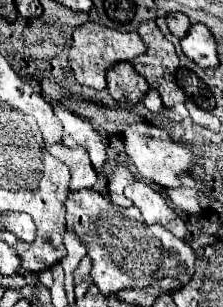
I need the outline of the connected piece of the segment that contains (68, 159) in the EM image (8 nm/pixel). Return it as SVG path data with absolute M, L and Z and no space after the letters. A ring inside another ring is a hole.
M48 145L48 153L52 157L56 157L58 161L66 163L70 173L72 173L72 179L70 179L70 191L78 191L78 189L84 189L84 187L94 187L98 175L90 163L90 157L86 155L86 149L82 147L76 147L76 149L70 149L66 145Z

